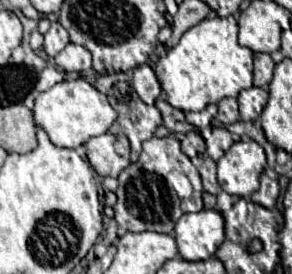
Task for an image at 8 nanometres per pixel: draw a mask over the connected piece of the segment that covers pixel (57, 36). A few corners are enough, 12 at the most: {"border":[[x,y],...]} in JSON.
{"border":[[53,22],[43,48],[55,58],[69,42],[69,32]]}

